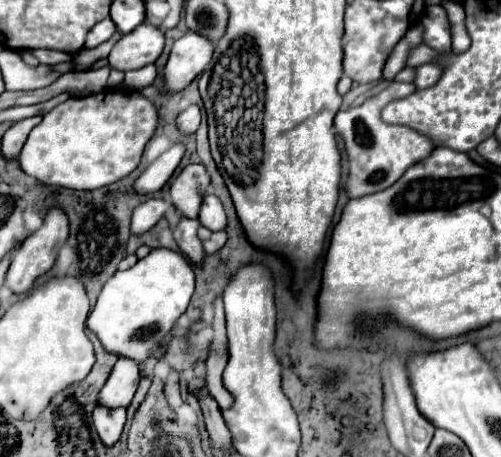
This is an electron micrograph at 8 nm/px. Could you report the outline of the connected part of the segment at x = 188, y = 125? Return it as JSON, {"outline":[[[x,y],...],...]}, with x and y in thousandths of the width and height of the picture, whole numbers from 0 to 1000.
{"outline":[[[381,230],[365,247],[357,247],[357,256],[353,256],[353,278],[365,295],[389,291],[397,282],[397,269],[401,269],[401,243],[393,230]]]}

